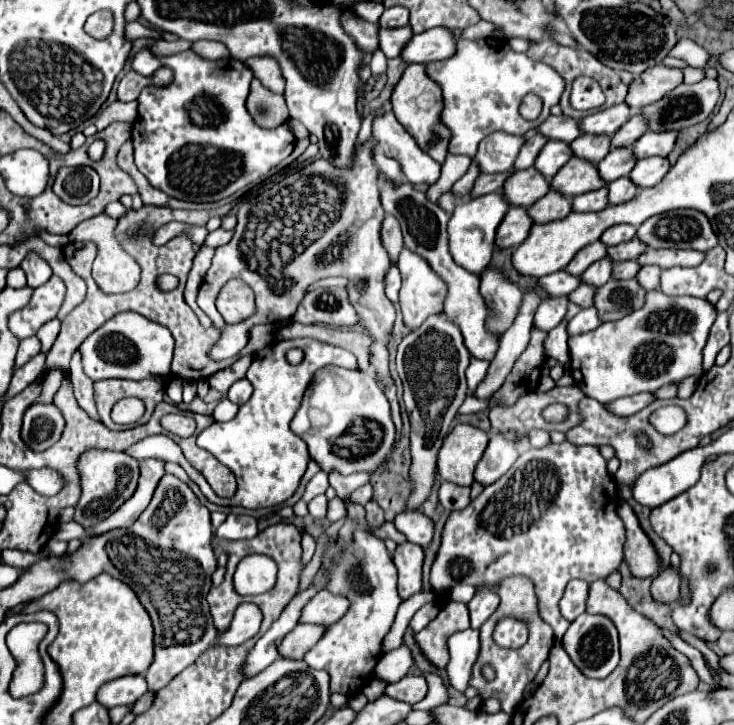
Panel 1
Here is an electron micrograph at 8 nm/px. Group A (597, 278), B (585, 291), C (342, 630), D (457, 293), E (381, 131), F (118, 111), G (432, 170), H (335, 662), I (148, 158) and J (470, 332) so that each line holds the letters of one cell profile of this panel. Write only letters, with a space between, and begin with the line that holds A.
A
B
C H
D J
E G
F
I

